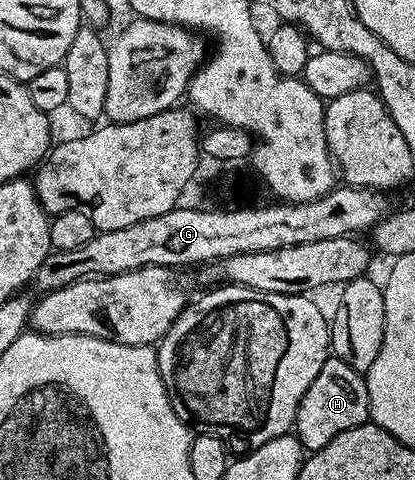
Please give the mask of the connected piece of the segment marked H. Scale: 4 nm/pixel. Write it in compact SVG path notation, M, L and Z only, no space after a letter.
M331 355L324 366L320 366L320 374L312 378L312 386L304 390L304 398L300 398L298 403L293 431L303 449L312 453L328 446L328 442L332 442L336 434L344 434L344 430L352 430L369 420L370 399L365 375L352 370L352 366L344 363L339 356Z

